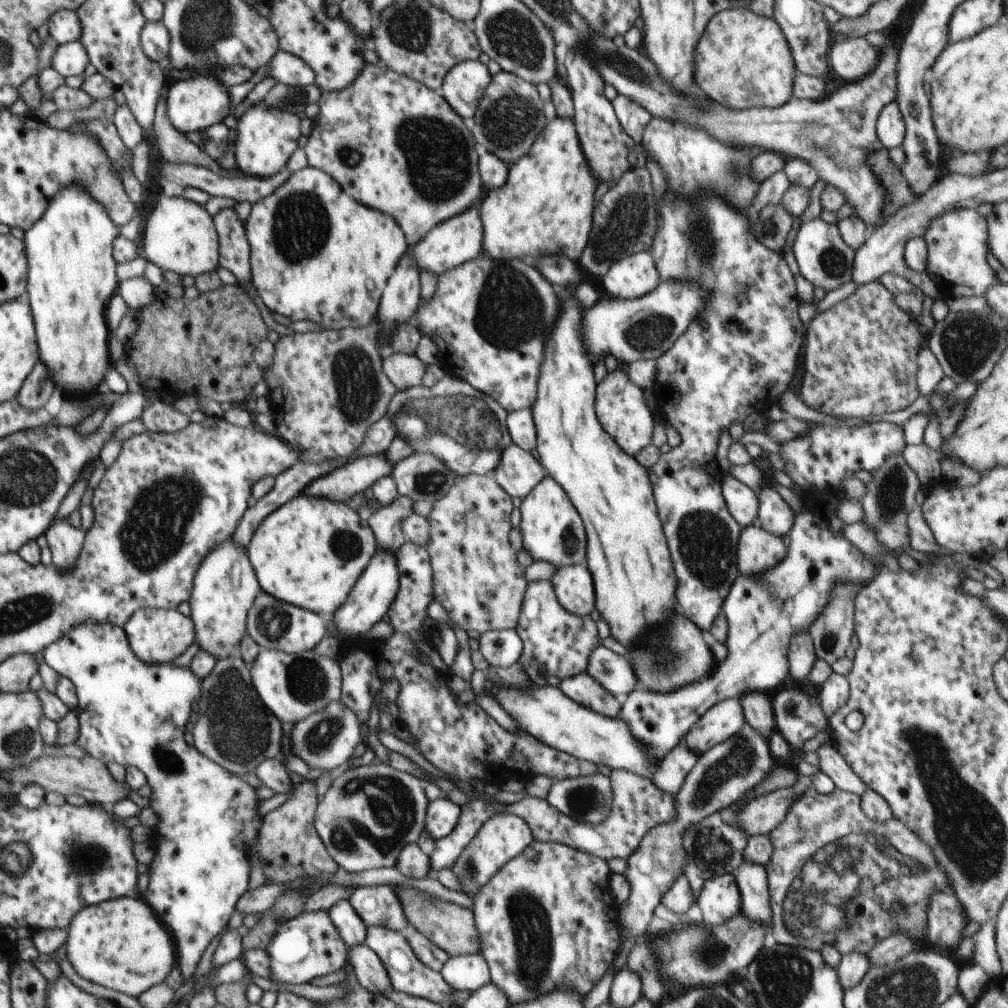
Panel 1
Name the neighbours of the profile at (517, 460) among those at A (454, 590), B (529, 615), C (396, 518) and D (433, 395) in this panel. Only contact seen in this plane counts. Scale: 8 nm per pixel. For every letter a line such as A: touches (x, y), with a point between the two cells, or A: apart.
A: touches (500, 485)
B: apart
C: apart
D: touches (499, 457)

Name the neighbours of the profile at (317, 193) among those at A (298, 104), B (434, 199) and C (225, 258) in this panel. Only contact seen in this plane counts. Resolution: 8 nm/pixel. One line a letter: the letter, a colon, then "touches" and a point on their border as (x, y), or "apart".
A: apart
B: touches (362, 203)
C: touches (248, 251)

